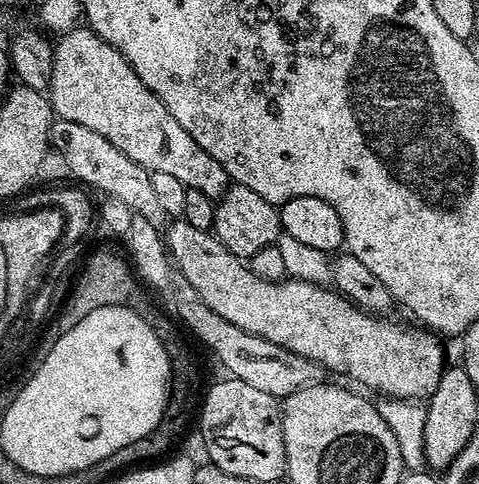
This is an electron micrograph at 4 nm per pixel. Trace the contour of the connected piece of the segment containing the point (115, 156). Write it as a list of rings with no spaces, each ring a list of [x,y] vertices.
[[[65,119],[53,122],[52,133],[55,150],[64,156],[71,178],[81,179],[76,180],[81,184],[89,183],[84,184],[89,188],[97,187],[101,196],[123,201],[126,209],[130,209],[133,215],[146,217],[150,225],[163,228],[169,222],[170,217],[154,194],[154,185],[150,182],[147,169],[138,165],[138,161],[130,161],[130,157],[126,157],[122,149],[110,145],[110,141],[102,137],[102,133],[94,133],[94,129],[86,129],[86,125],[78,125]]]

